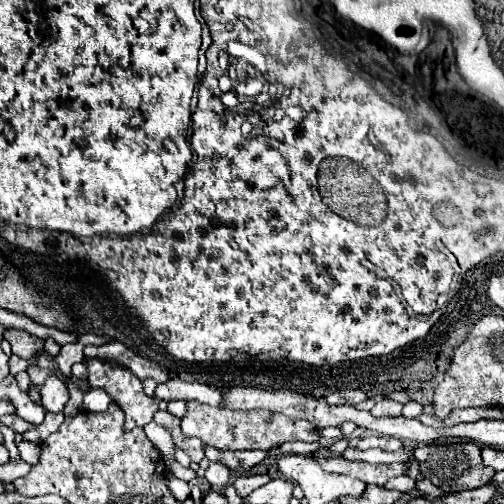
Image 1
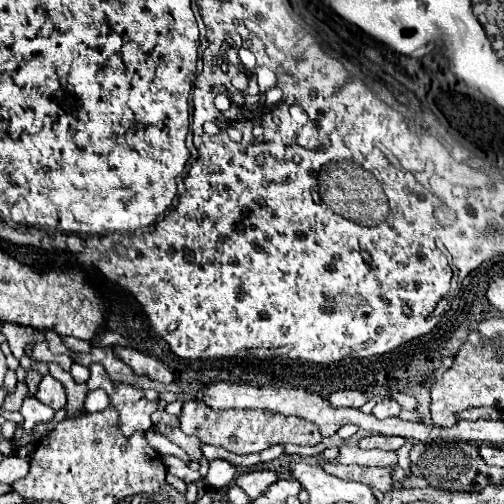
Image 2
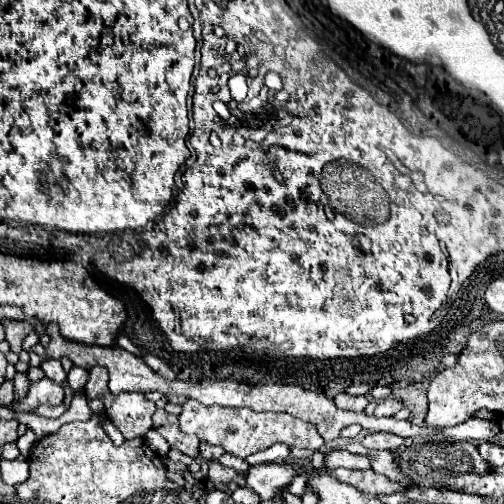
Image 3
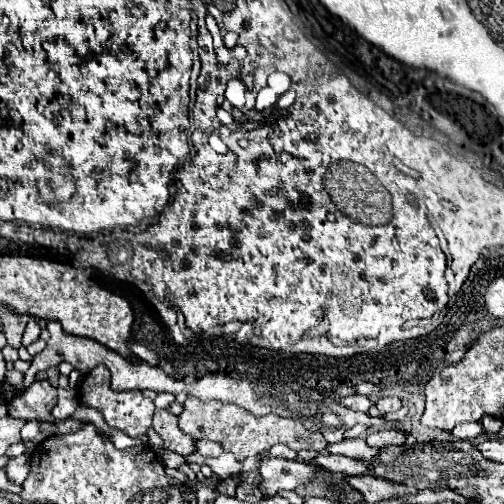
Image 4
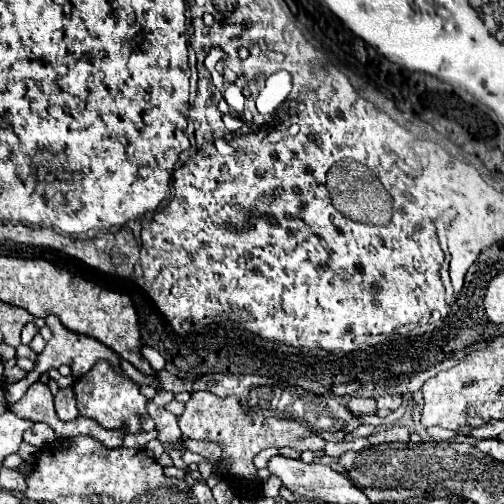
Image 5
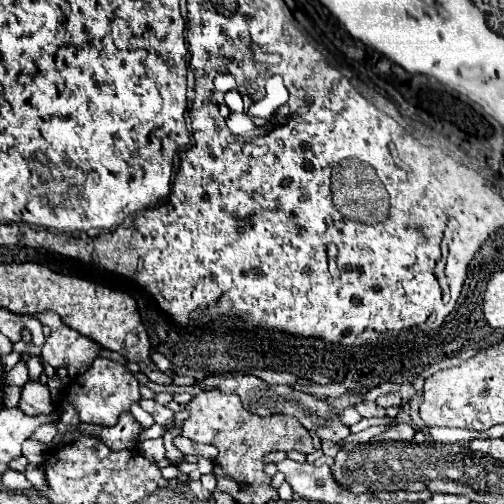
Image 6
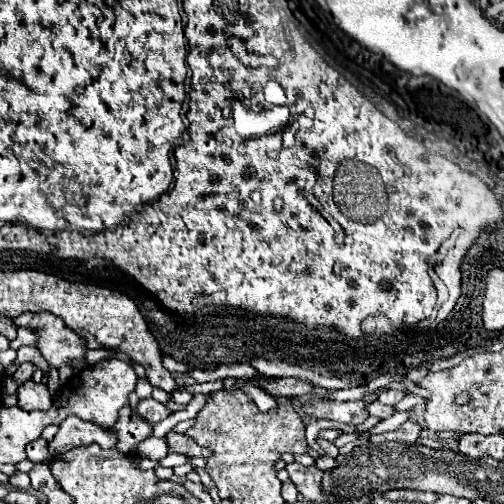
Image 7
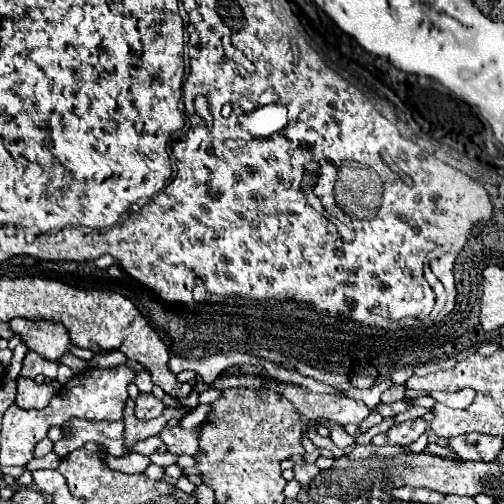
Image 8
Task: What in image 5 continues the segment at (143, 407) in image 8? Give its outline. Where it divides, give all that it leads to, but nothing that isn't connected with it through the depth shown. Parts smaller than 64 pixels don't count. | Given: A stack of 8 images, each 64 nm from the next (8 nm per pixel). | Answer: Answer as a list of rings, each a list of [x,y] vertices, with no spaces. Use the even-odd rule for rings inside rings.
[[[152,400],[148,402],[148,414],[150,414],[150,418],[156,422],[156,430],[160,432],[160,442],[168,448],[168,444],[170,442],[174,442],[176,444],[176,448],[178,450],[182,450],[182,432],[180,432],[180,428],[178,428],[178,418],[172,414],[172,412],[168,412],[166,408],[160,408],[160,406],[156,406]]]

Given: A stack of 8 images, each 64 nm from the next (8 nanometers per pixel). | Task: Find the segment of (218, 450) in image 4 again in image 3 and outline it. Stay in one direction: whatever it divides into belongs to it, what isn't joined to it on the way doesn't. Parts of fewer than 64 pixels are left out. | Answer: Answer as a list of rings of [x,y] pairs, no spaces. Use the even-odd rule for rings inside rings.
[[[202,442],[202,444],[200,444],[200,456],[202,456],[204,460],[218,460],[222,454],[224,454],[224,450],[222,450],[220,446],[212,446],[212,444],[208,444],[208,442]]]

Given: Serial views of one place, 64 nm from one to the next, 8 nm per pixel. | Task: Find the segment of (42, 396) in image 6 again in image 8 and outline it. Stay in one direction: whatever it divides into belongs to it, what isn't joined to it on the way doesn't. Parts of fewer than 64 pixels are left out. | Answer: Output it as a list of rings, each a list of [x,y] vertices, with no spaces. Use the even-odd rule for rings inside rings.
[[[18,378],[18,396],[16,396],[16,404],[24,410],[40,410],[46,408],[50,402],[50,388],[54,388],[52,384],[36,384],[34,380],[28,378]]]

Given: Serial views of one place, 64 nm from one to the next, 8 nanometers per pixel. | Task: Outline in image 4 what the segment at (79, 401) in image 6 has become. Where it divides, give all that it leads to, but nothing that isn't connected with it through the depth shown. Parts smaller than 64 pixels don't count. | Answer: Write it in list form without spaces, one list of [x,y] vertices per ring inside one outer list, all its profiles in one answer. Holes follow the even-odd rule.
[[[98,364],[92,372],[88,372],[88,376],[84,376],[84,380],[80,382],[78,394],[80,394],[80,402],[84,402],[90,408],[96,408],[104,416],[104,420],[110,428],[122,430],[132,438],[144,436],[148,426],[152,424],[154,402],[150,398],[144,398],[140,390],[124,390],[124,392],[112,390],[110,388],[110,372],[104,364]]]

